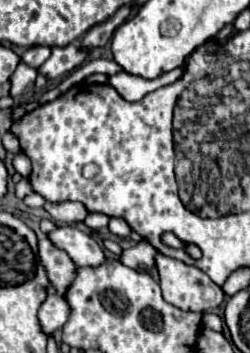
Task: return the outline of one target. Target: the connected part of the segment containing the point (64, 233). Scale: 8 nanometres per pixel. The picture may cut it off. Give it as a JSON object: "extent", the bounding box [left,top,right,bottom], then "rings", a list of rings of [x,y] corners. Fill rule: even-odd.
{"extent":[48,225,106,267],"rings":[[[62,225],[48,237],[56,247],[64,249],[78,267],[100,267],[106,261],[102,247],[88,233],[72,225]]]}

